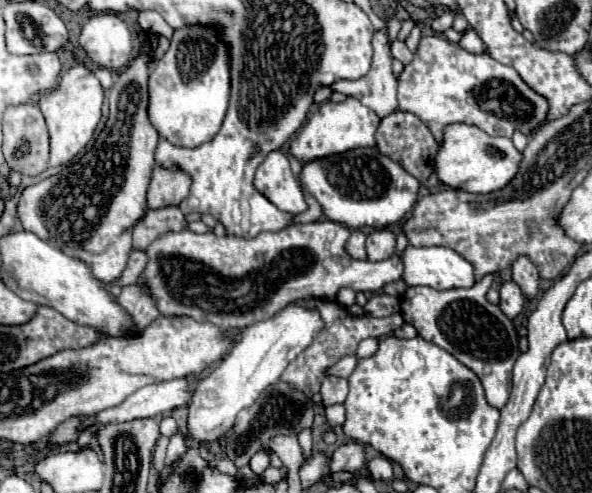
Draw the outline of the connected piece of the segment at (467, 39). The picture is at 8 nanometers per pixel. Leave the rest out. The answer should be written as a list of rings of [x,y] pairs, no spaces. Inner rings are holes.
[[[467,30],[461,38],[461,48],[465,48],[467,52],[473,52],[473,54],[487,54],[487,46],[485,42],[477,36],[475,30]]]

